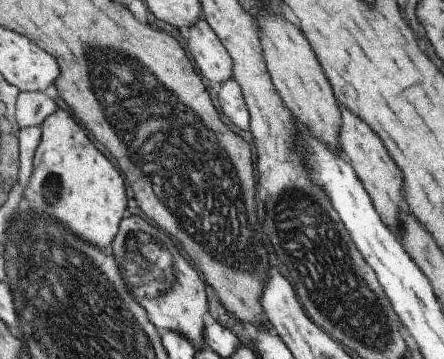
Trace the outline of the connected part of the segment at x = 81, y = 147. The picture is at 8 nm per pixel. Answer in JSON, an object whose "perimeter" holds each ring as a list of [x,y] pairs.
{"perimeter":[[[58,107],[42,124],[42,139],[36,148],[34,170],[24,190],[22,209],[42,214],[44,218],[56,218],[56,222],[60,222],[74,236],[94,244],[100,250],[108,248],[118,235],[124,211],[127,210],[126,183],[114,164],[95,148],[67,110]]]}

